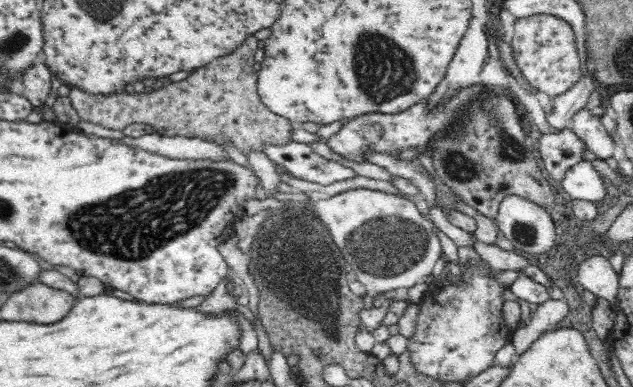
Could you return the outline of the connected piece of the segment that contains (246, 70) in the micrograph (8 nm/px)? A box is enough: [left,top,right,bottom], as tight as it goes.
[69,36,293,152]

